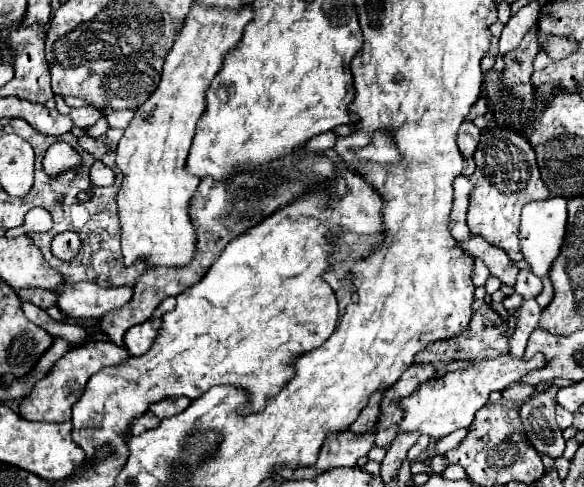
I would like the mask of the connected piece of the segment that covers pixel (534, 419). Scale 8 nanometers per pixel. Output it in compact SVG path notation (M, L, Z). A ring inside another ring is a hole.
M548 386L540 392L536 392L524 406L520 408L520 418L524 424L524 430L528 434L530 444L550 458L560 458L564 454L564 438L562 430L556 424L554 418L554 396L558 388Z

